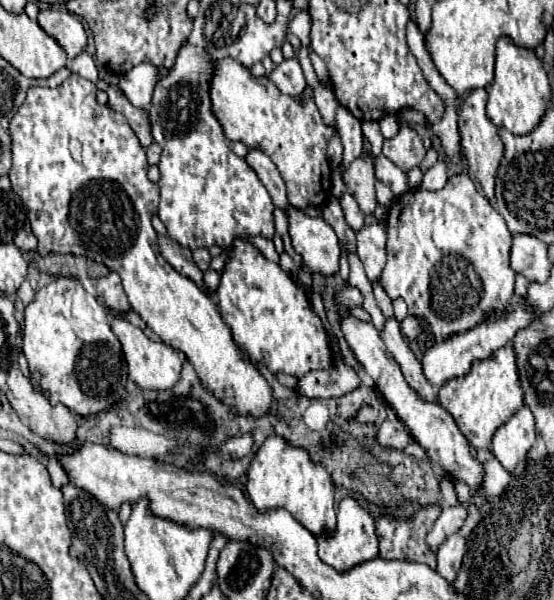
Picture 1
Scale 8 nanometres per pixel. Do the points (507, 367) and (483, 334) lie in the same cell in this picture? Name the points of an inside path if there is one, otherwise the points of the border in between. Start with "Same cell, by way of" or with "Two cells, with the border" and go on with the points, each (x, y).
Two cells, with the border (437, 390), (447, 380), (468, 374), (471, 364), (475, 360), (489, 358), (495, 350), (502, 348), (505, 344), (512, 343)

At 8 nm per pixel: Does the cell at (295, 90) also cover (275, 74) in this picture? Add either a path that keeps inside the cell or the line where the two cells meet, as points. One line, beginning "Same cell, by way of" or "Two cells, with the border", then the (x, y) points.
Same cell, by way of (293, 91)

